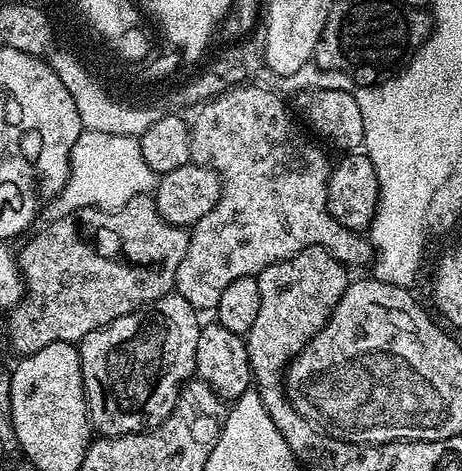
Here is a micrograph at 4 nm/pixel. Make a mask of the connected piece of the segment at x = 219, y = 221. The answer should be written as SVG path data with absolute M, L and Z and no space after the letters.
M245 83L227 89L225 93L203 104L197 110L199 113L192 117L191 162L208 167L222 180L222 194L216 207L212 207L212 211L208 211L208 215L204 215L204 219L200 219L189 230L188 251L174 280L174 289L181 297L188 299L191 307L199 311L217 310L220 295L224 295L228 283L233 283L235 279L257 277L268 267L310 249L313 245L328 250L347 267L369 266L372 261L369 240L355 230L341 225L330 214L326 205L326 200L330 198L328 187L332 161L326 158L326 153L320 146L313 145L294 126L285 103L281 101L283 98L273 88L261 89L256 84Z

